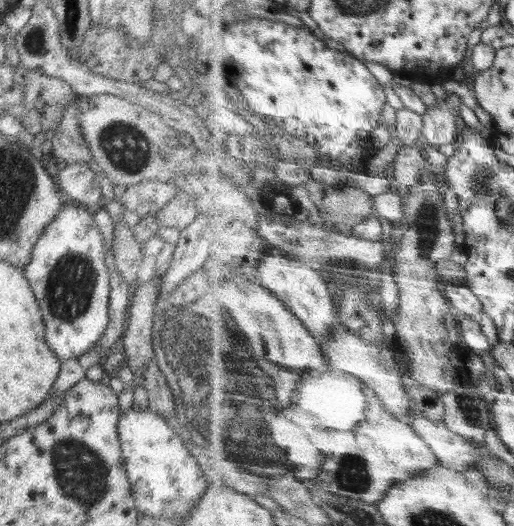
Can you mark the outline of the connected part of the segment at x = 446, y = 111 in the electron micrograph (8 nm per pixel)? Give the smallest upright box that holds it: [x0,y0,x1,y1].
[424,95,462,146]

